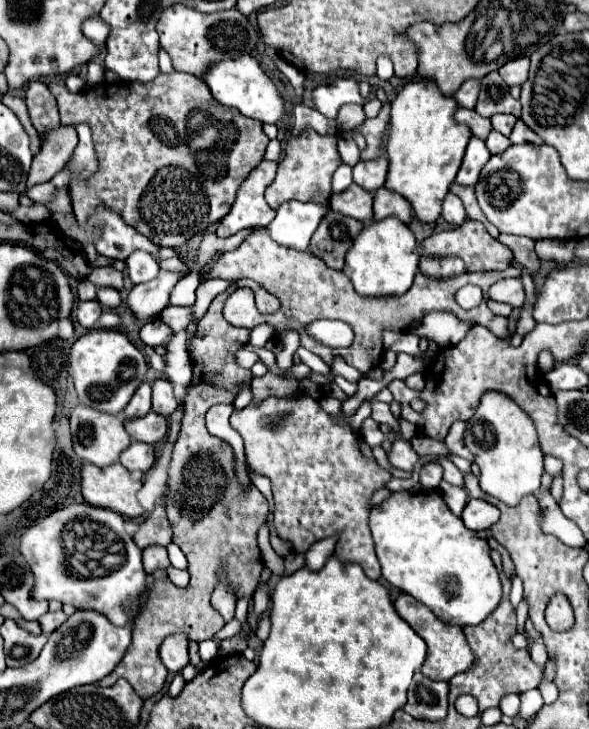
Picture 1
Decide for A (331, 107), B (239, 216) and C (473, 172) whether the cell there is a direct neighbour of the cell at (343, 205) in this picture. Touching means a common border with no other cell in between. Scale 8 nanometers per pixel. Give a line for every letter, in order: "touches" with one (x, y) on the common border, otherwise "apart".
A: apart
B: apart
C: apart

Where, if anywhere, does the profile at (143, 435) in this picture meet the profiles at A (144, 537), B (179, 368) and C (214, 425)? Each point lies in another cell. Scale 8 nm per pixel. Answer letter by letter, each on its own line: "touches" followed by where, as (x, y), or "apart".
A: apart
B: apart
C: apart

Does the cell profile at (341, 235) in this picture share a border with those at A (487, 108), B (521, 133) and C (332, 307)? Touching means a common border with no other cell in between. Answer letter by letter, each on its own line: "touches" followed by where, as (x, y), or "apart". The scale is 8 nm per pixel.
A: apart
B: apart
C: touches (324, 262)

